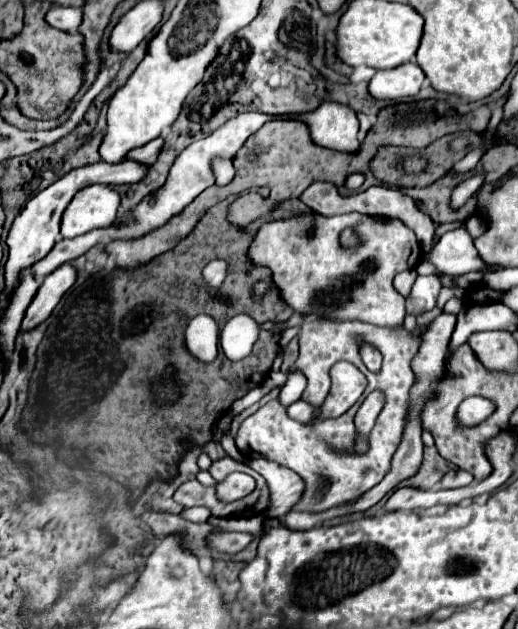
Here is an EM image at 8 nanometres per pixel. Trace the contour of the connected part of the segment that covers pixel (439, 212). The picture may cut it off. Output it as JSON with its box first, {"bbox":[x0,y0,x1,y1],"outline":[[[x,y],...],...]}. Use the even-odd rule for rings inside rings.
{"bbox":[406,174,479,224],"outline":[[[445,174],[443,178],[439,178],[431,186],[427,186],[427,188],[412,188],[412,193],[406,194],[414,200],[421,212],[425,212],[437,224],[455,222],[455,220],[465,222],[469,216],[475,214],[477,194],[479,192],[475,192],[469,198],[469,202],[463,204],[459,210],[453,210],[449,202],[451,202],[451,192],[455,190],[455,186],[459,182],[463,182],[465,178],[469,178],[469,176],[471,174]]]}

